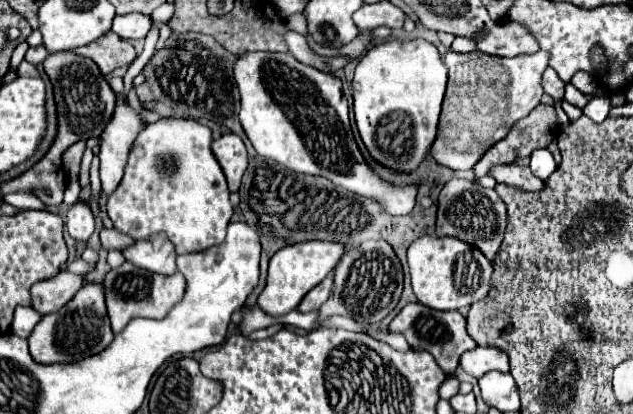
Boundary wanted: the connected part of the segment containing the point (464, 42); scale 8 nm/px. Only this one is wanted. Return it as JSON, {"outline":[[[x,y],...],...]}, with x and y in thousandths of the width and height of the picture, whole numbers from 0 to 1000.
{"outline":[[[757,70],[750,85],[744,85],[744,89],[719,89],[719,99],[712,104],[712,123],[719,123],[719,128],[744,128],[744,123],[750,123],[754,118],[754,104],[757,104],[757,94],[763,94],[763,85],[766,85],[766,75],[763,70]]]}

